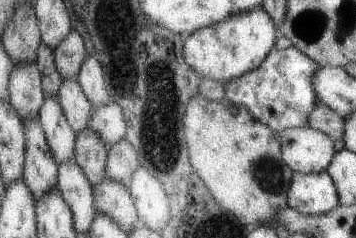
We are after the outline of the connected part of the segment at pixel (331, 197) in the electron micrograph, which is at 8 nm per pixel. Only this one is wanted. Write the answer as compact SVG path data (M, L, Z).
M327 170L321 173L294 172L289 207L305 215L319 215L329 213L340 204L338 187Z

